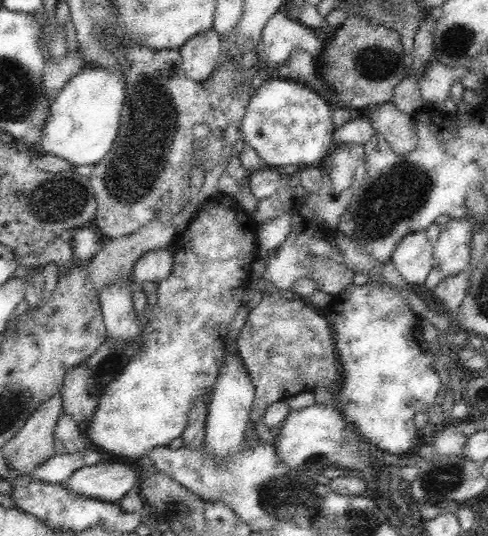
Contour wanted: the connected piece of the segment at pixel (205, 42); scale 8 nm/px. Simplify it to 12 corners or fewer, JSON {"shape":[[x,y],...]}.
{"shape":[[212,28],[181,47],[182,70],[206,84],[217,68],[221,36]]}

